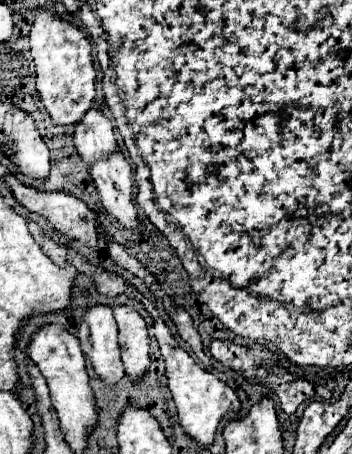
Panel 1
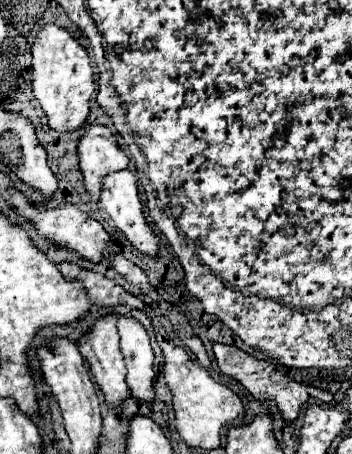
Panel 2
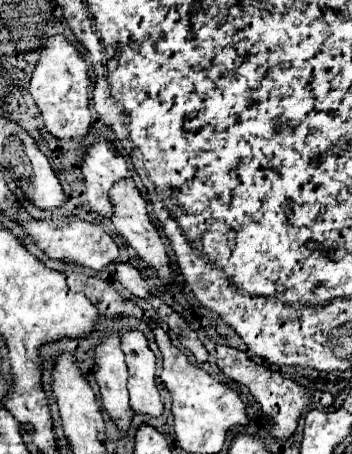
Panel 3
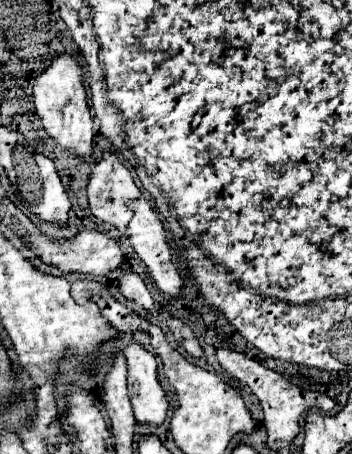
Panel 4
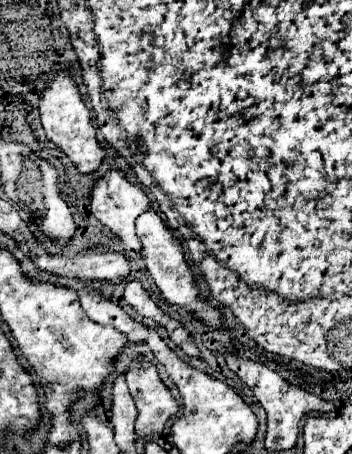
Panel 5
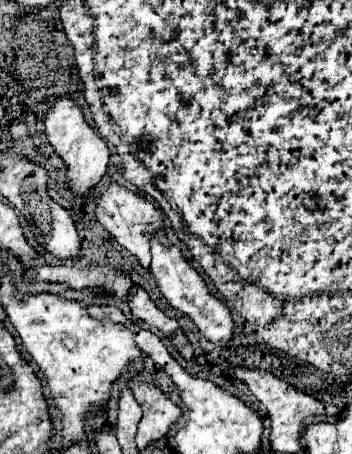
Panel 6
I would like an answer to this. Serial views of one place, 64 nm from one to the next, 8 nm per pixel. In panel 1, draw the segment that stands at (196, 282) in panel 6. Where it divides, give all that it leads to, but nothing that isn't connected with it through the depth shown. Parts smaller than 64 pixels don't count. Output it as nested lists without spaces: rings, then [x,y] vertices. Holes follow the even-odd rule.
[[[114,152],[90,166],[90,176],[100,192],[102,206],[126,228],[138,228],[138,216],[132,204],[132,168],[122,152]]]

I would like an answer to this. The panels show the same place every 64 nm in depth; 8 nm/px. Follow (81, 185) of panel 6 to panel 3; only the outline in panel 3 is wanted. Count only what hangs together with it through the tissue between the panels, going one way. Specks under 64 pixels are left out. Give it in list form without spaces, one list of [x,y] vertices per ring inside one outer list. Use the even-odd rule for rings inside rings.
[[[54,34],[46,38],[46,44],[38,48],[38,62],[30,80],[30,94],[38,104],[46,130],[56,138],[82,138],[90,130],[90,76],[84,56],[72,46],[72,42]]]

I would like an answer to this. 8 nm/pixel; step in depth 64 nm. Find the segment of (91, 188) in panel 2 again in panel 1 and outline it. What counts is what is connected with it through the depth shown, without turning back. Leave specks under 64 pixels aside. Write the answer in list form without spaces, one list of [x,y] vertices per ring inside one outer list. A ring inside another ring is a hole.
[[[92,102],[88,112],[82,116],[82,120],[76,124],[74,130],[74,146],[78,154],[84,158],[86,166],[94,164],[96,160],[112,154],[118,150],[114,126],[100,110],[98,102]]]

